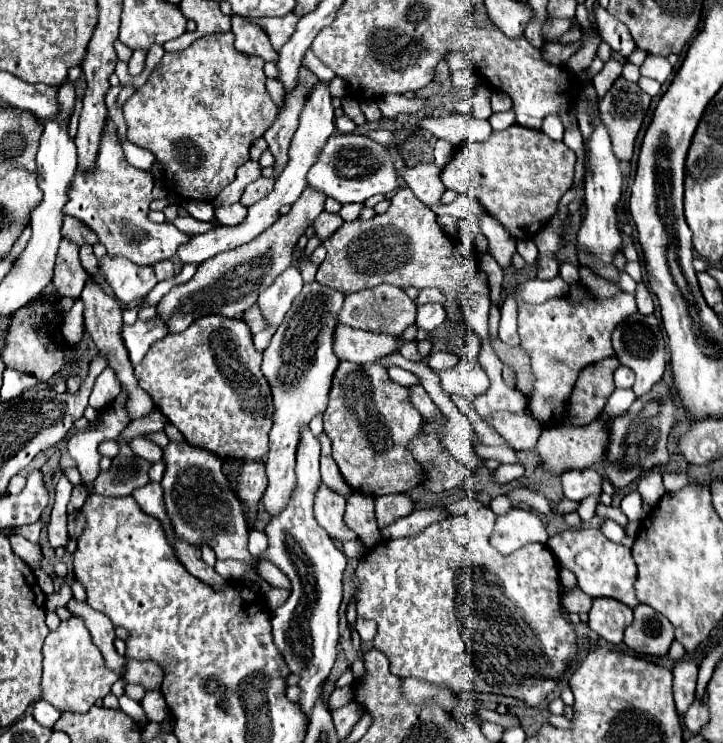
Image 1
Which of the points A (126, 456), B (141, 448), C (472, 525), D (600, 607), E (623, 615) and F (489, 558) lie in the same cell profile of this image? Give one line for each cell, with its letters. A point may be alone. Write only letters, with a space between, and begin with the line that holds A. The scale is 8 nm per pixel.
A
B
C F
D E

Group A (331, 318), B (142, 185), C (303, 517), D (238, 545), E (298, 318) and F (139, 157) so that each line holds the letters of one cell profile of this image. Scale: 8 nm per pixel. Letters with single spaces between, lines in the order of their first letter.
A E
B
C
D
F

